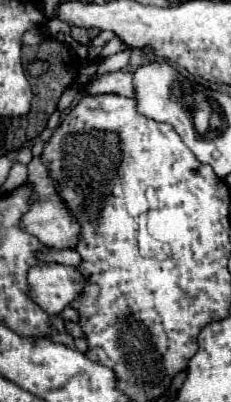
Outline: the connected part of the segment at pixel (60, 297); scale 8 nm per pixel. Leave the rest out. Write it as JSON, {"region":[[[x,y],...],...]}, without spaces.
{"region":[[[35,264],[29,274],[29,298],[47,314],[59,314],[83,290],[85,276],[73,266]]]}

